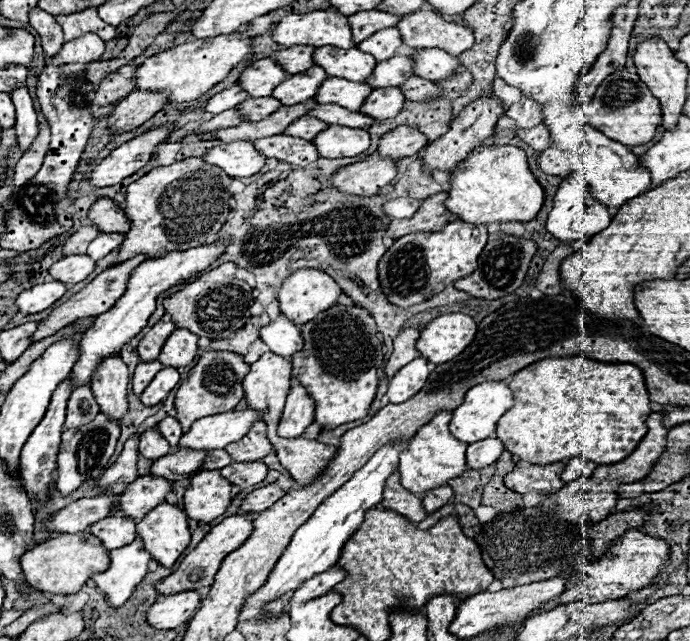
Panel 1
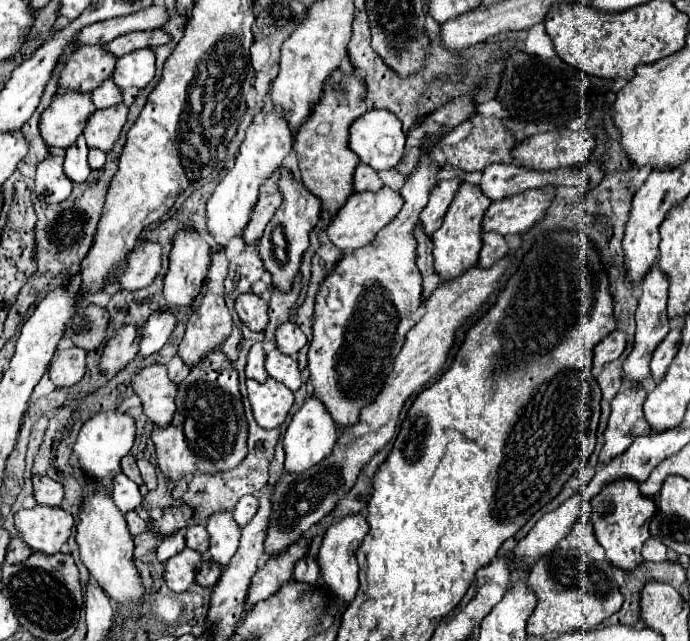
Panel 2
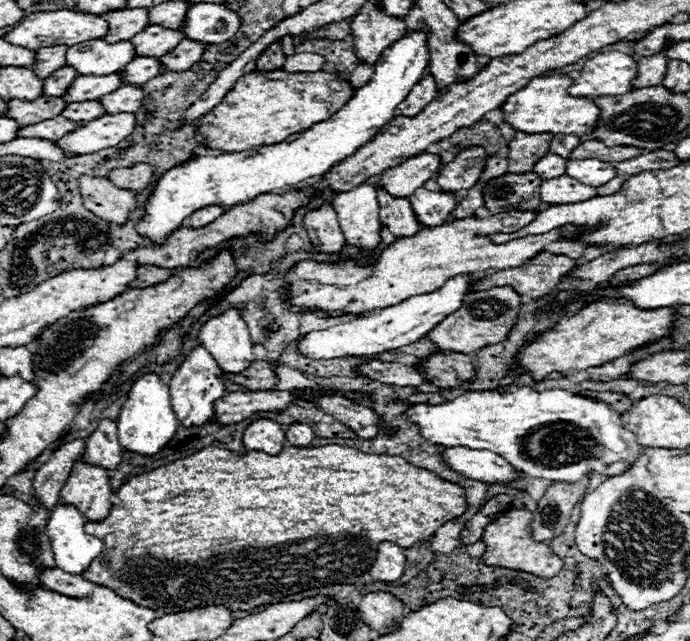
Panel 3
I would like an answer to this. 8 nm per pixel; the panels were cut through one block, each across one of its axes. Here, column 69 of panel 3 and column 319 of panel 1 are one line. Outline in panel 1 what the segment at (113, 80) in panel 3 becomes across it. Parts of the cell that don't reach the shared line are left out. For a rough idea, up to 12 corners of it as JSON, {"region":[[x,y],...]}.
{"region":[[326,78],[318,104],[338,104],[358,112],[372,88]]}

